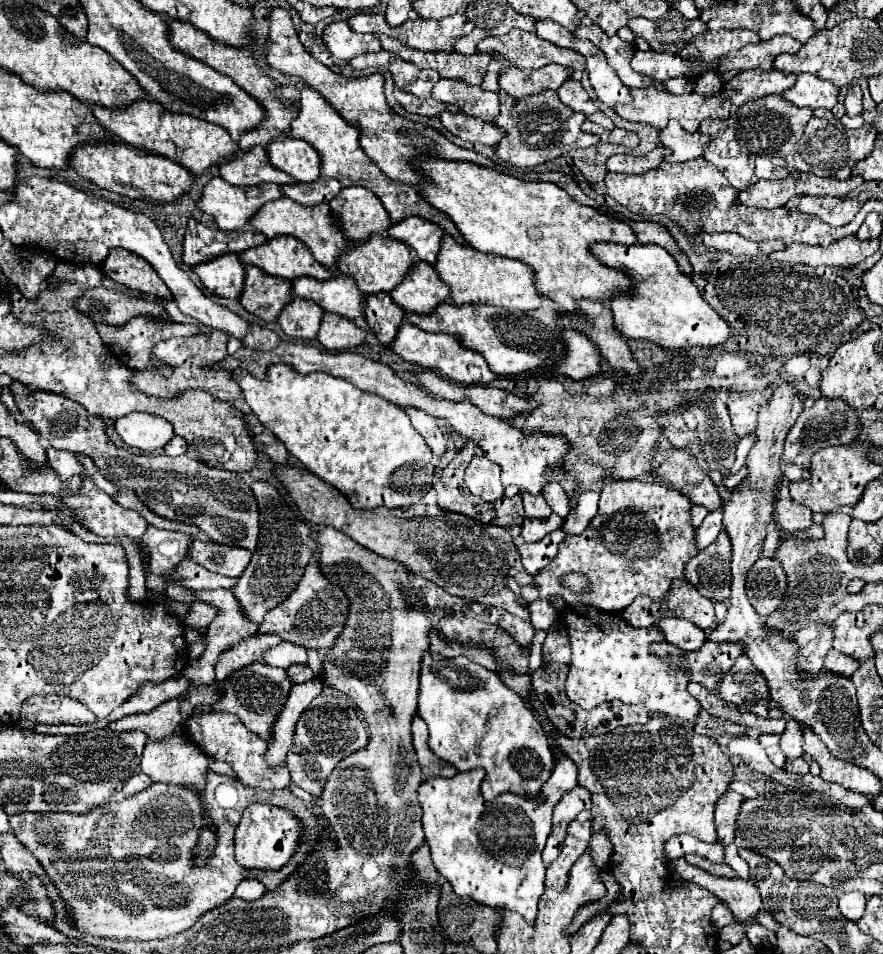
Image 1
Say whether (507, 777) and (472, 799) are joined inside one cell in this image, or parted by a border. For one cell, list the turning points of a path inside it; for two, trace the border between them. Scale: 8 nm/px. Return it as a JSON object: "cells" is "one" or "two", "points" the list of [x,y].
{"cells":"two","points":[[484,769],[486,777],[482,782],[482,794],[485,801],[494,801],[497,797],[504,794],[516,795]]}

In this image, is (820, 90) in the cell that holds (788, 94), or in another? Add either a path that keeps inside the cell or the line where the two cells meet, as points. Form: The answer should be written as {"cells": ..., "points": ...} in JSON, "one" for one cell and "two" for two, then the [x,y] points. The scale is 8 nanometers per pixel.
{"cells":"one","points":[[807,99]]}

